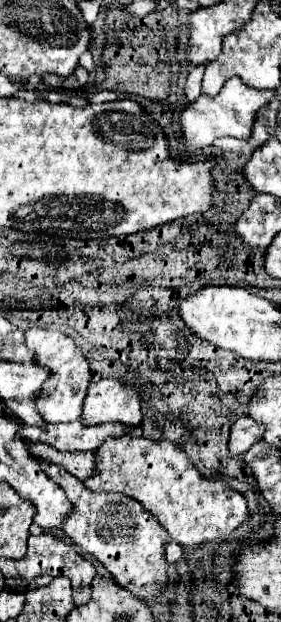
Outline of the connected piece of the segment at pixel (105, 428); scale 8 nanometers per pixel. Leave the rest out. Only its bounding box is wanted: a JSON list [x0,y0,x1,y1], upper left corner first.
[18,421,126,451]

